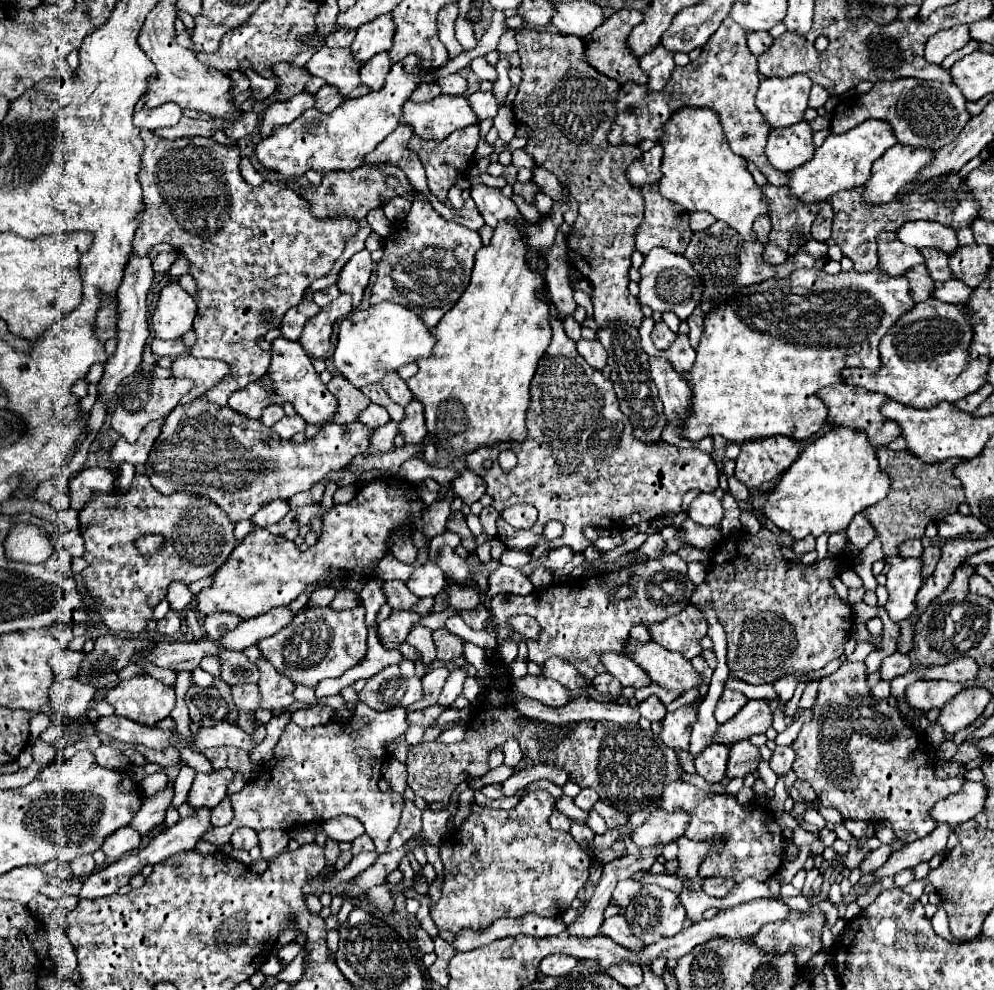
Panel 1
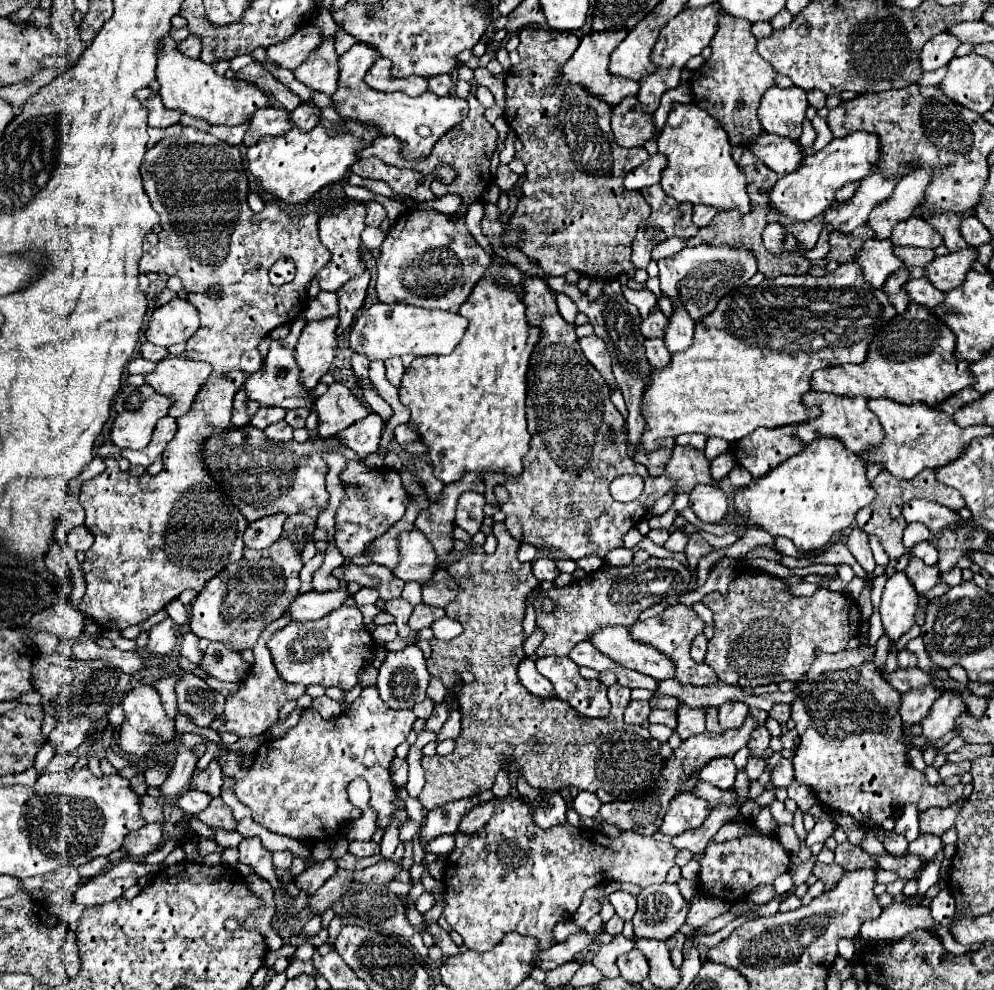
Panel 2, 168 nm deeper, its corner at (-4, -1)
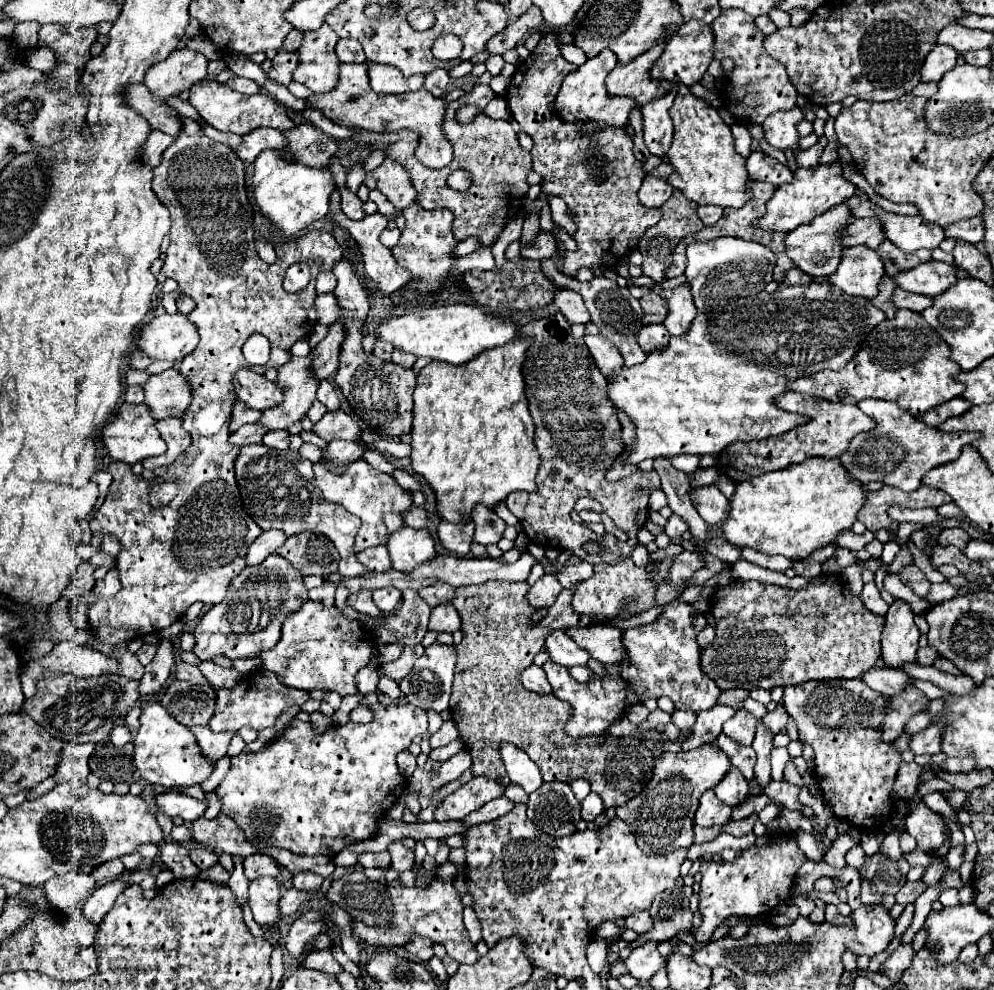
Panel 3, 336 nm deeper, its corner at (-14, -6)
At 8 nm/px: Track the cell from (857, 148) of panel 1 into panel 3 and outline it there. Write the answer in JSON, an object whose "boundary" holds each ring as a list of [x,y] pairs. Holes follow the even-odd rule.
{"boundary":[[[841,159],[829,163],[829,165],[815,165],[809,169],[797,169],[795,177],[791,183],[779,185],[775,195],[767,201],[767,213],[759,219],[761,229],[771,229],[771,231],[793,231],[799,225],[809,225],[817,215],[825,213],[827,209],[845,203],[857,187],[845,179],[843,173],[843,163]]]}

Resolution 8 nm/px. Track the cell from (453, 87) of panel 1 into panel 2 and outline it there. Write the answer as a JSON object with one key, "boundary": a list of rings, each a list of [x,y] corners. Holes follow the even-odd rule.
{"boundary":[[[439,74],[439,76],[433,76],[427,80],[429,82],[429,92],[435,92],[439,96],[445,96],[451,92],[453,88],[453,80],[449,74]]]}

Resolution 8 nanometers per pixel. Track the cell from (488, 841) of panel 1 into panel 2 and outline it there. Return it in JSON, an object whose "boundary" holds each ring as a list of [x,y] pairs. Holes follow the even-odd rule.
{"boundary":[[[503,798],[503,800],[497,800],[495,802],[495,810],[493,810],[493,816],[491,820],[477,832],[471,832],[471,834],[463,834],[463,832],[457,832],[455,834],[455,848],[453,852],[445,858],[445,876],[443,876],[443,884],[445,884],[445,900],[447,900],[447,906],[443,910],[443,916],[447,918],[447,922],[451,924],[453,930],[457,930],[461,936],[463,936],[463,942],[469,950],[477,950],[477,952],[487,952],[489,948],[493,948],[501,936],[505,936],[505,932],[519,932],[519,934],[527,934],[527,936],[535,936],[537,938],[537,946],[541,950],[545,948],[551,948],[555,942],[553,938],[553,926],[557,922],[563,922],[563,920],[571,920],[573,914],[577,912],[581,900],[583,900],[583,894],[587,888],[593,888],[597,884],[603,884],[610,881],[615,882],[629,882],[629,884],[637,884],[641,888],[647,888],[651,884],[663,884],[665,878],[667,878],[667,872],[675,866],[675,854],[677,854],[677,848],[673,848],[671,842],[661,842],[661,840],[653,840],[653,838],[645,838],[641,834],[635,834],[635,832],[621,832],[621,838],[612,839],[601,832],[595,832],[595,830],[589,830],[589,828],[575,828],[575,826],[557,826],[557,828],[549,828],[549,830],[541,830],[537,828],[537,824],[533,824],[531,816],[529,816],[529,808],[525,808],[525,804],[519,800],[519,798]]]}

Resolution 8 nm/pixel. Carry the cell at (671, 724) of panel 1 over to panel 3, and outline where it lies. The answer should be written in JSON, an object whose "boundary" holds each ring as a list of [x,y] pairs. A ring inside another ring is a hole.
{"boundary":[[[715,705],[709,711],[697,713],[697,723],[691,731],[691,735],[683,741],[683,751],[691,751],[703,743],[711,743],[717,739],[717,735],[721,733],[723,723],[735,715],[733,707],[727,705]]]}

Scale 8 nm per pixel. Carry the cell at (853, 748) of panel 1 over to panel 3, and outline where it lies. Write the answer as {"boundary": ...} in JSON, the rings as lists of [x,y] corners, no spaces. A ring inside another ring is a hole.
{"boundary":[[[835,679],[835,681],[807,681],[785,687],[783,705],[791,719],[797,723],[799,739],[807,741],[815,749],[815,777],[823,777],[821,795],[833,809],[835,817],[849,821],[859,829],[871,829],[879,825],[879,819],[891,819],[893,815],[893,783],[901,765],[901,753],[893,743],[879,741],[879,729],[883,713],[887,713],[887,697],[875,693],[861,679]]]}

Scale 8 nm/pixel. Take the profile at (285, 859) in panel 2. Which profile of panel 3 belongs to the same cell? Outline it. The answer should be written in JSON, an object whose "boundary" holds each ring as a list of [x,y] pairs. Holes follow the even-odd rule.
{"boundary":[[[313,871],[293,873],[293,887],[297,887],[297,889],[313,891],[313,889],[317,889],[321,883],[323,883],[323,877],[319,877],[319,875],[313,873]]]}

